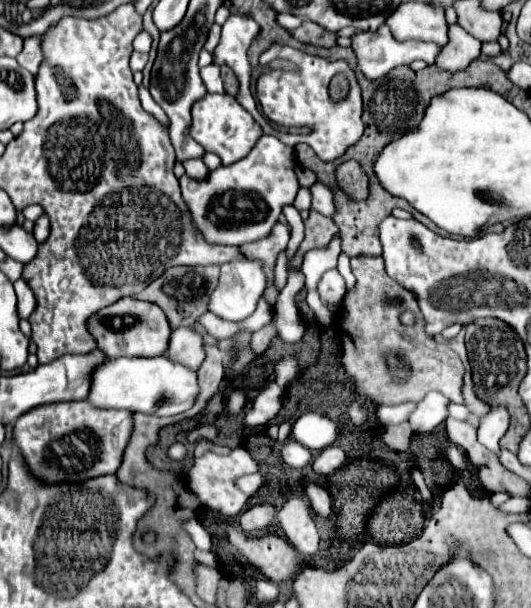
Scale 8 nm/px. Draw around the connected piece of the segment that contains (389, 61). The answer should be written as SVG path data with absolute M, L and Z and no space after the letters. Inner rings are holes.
M381 24L379 30L375 30L375 32L355 32L351 36L351 48L355 52L359 70L369 80L385 78L393 68L397 68L397 66L409 66L413 60L425 60L427 64L433 64L435 56L441 50L441 46L437 46L433 42L421 42L421 40L399 42L399 40L393 38L393 34L391 34L391 30L389 30L387 24Z

